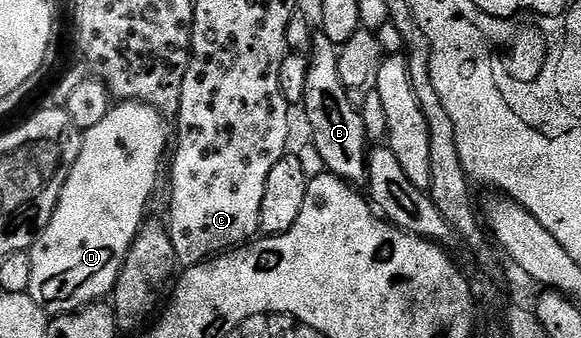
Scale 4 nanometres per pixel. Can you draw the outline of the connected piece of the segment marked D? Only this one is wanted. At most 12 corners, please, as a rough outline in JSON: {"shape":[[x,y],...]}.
{"shape":[[125,100],[83,133],[30,249],[45,314],[111,297],[170,128]]}

